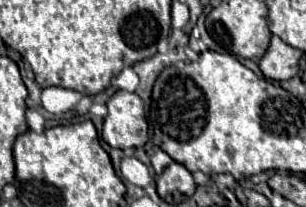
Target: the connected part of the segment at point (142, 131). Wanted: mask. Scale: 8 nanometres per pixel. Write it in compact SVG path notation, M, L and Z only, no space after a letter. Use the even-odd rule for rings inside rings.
M118 90L106 106L108 116L104 118L102 140L120 150L144 146L148 140L148 122L138 94Z

